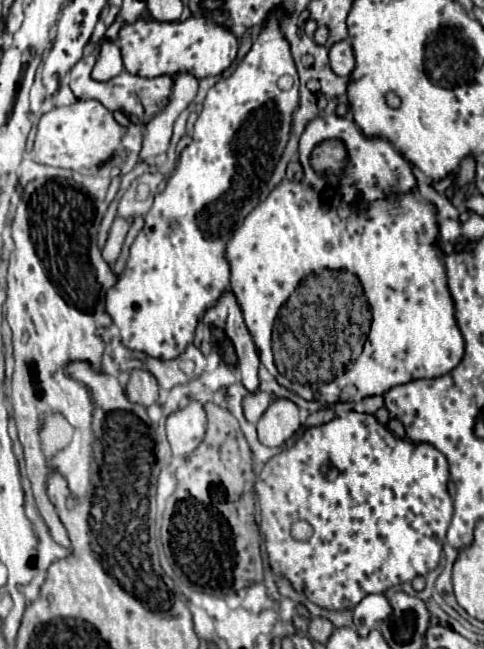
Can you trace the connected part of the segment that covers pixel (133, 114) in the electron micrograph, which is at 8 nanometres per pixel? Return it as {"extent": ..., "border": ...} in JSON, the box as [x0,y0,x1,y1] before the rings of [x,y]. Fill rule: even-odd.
{"extent":[71,48,173,122],"border":[[[95,48],[91,52],[91,56],[87,58],[81,58],[73,70],[71,70],[71,90],[75,92],[75,96],[79,100],[87,100],[87,98],[95,98],[99,100],[105,108],[109,108],[111,112],[113,110],[121,110],[125,116],[129,116],[133,122],[135,120],[141,120],[141,122],[147,122],[149,118],[153,118],[169,100],[169,94],[171,94],[171,88],[173,88],[173,78],[171,76],[159,76],[159,78],[139,78],[139,76],[133,76],[129,72],[121,72],[119,76],[115,76],[113,80],[109,82],[95,82],[91,78],[91,70],[93,70],[93,64],[97,60],[97,54],[99,50]]]}

